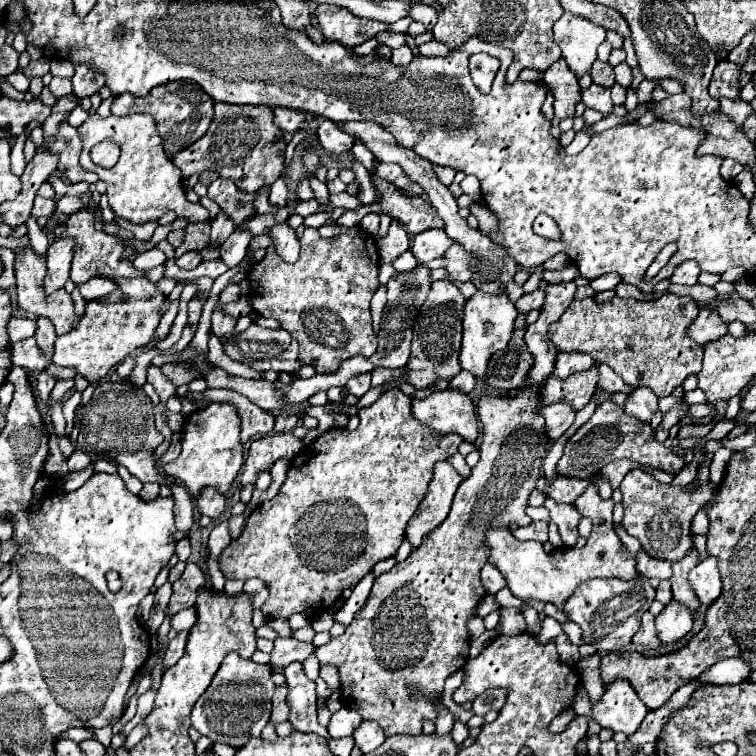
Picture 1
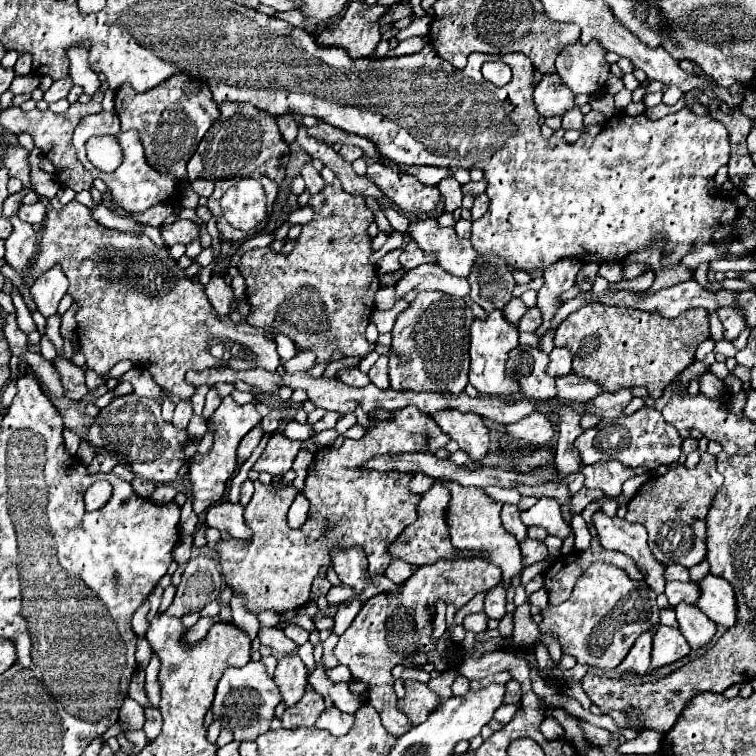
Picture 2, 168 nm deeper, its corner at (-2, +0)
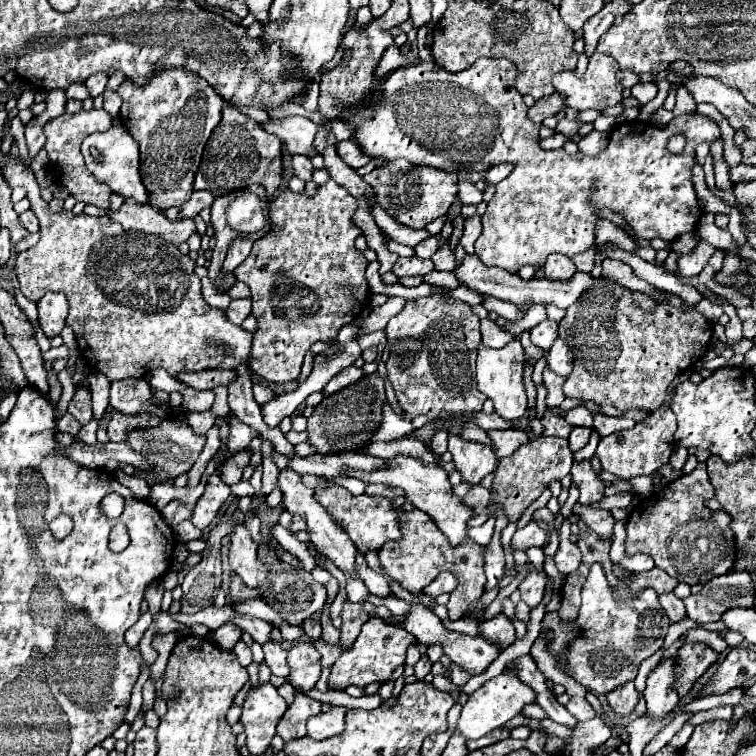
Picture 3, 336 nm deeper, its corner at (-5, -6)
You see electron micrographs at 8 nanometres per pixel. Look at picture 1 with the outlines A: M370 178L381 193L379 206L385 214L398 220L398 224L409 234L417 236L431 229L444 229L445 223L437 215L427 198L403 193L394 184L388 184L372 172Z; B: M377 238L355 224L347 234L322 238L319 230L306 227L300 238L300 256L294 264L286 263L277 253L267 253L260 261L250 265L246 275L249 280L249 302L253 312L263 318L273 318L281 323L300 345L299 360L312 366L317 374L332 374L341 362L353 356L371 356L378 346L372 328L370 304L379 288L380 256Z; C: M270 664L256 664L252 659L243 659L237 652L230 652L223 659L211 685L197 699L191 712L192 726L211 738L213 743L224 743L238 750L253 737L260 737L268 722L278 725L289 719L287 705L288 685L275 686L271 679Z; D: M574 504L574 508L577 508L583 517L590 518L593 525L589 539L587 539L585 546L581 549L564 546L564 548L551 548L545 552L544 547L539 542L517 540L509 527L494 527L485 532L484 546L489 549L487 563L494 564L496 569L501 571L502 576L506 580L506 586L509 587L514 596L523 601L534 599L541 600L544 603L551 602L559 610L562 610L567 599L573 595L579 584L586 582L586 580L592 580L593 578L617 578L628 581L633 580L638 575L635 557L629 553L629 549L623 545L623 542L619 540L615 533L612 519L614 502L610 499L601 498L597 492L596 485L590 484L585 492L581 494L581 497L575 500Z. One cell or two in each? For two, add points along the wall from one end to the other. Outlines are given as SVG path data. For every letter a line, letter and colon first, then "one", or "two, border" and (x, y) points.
A: one
B: one
C: two, border (276, 686), (269, 700), (270, 721)
D: one

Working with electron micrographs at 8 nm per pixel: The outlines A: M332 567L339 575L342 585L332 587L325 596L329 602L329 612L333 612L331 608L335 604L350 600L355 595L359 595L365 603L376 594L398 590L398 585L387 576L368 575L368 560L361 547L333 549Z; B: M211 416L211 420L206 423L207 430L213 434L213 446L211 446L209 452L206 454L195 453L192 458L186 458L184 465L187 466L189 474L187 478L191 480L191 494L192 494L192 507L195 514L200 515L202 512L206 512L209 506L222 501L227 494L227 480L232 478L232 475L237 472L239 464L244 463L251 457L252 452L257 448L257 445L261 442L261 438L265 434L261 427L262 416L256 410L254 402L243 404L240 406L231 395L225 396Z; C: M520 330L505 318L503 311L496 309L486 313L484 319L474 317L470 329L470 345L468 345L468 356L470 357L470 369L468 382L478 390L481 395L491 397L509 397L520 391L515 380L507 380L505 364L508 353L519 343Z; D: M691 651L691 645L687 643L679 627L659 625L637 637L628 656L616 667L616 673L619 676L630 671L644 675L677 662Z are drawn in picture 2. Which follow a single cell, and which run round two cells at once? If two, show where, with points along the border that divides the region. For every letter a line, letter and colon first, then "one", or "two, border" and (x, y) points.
A: one
B: two, border (260, 423), (257, 423), (238, 443), (237, 461), (239, 463)
C: one
D: two, border (657, 627), (652, 637), (650, 665), (647, 668), (649, 671)

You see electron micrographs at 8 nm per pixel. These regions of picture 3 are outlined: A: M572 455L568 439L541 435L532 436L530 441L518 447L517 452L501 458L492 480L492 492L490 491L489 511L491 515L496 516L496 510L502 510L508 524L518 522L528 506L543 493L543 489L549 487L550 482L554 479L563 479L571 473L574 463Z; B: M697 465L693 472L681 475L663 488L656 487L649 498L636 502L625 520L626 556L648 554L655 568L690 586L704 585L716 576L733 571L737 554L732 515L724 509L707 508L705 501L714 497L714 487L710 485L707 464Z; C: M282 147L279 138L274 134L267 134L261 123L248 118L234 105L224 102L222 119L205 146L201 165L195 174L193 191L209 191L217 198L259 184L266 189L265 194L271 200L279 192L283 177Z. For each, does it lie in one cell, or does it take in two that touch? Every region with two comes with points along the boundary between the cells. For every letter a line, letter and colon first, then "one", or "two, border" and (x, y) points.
A: one
B: one
C: one

